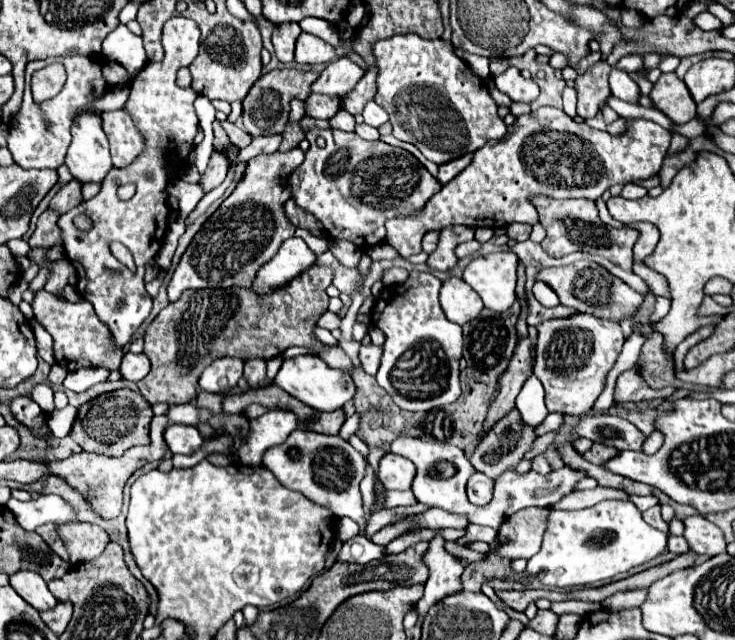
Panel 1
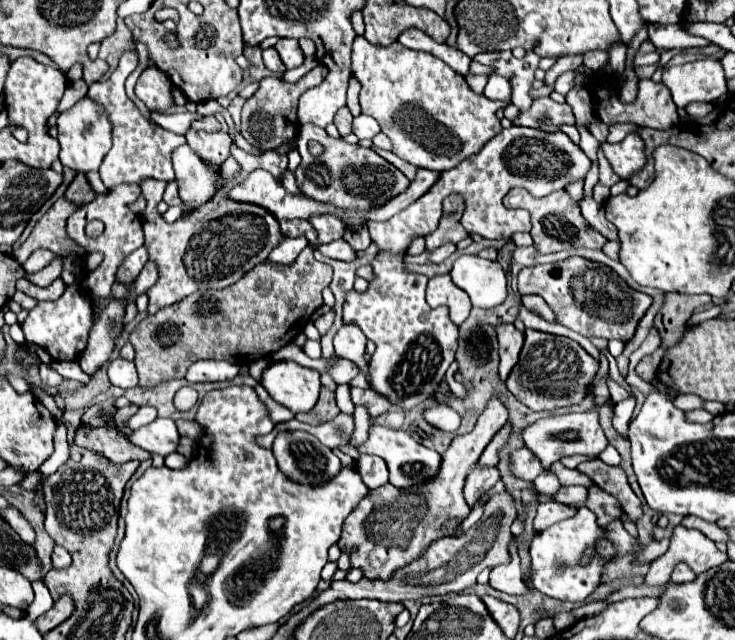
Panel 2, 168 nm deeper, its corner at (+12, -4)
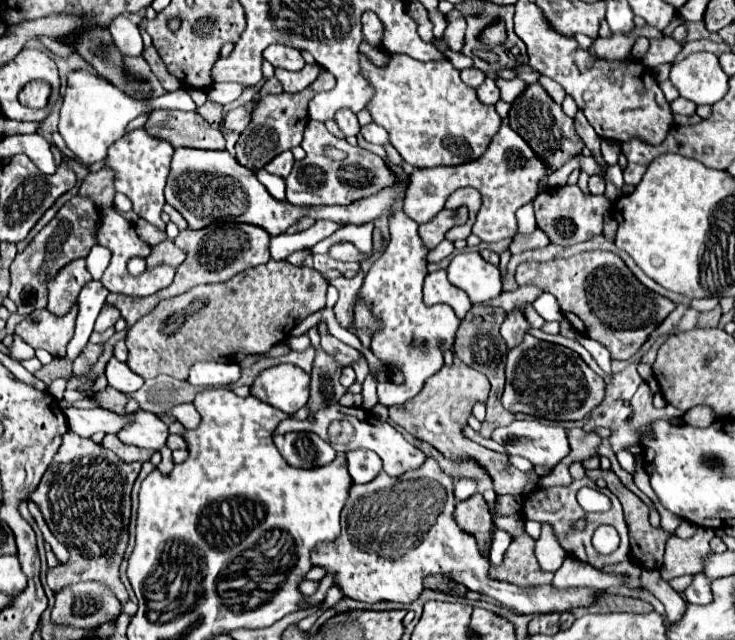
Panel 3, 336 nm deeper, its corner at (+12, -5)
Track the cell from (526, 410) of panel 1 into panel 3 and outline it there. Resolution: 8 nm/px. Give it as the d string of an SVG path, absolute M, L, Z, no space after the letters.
M460 479L454 483L454 495L458 501L470 499L476 493L476 483L472 479Z

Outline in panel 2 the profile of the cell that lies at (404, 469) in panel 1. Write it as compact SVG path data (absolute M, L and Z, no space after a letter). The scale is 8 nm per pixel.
M362 454L356 462L356 472L362 476L362 482L370 488L376 490L378 486L384 486L388 482L388 468L386 462L378 456L368 456Z

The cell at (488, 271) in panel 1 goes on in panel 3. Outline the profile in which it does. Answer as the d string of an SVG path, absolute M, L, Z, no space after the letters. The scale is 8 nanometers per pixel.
M478 251L458 253L448 265L448 281L468 293L472 303L494 299L502 293L498 267L480 257Z

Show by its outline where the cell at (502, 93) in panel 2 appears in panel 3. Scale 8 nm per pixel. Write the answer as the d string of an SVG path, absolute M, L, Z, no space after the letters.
M486 77L486 81L476 89L476 93L484 105L496 105L500 99L500 91L498 91L494 79L490 79L490 77Z

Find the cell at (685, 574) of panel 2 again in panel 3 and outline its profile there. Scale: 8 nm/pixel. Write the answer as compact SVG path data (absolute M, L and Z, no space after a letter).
M702 573L694 577L694 583L684 591L686 599L694 605L708 605L712 603L712 591L710 591L710 579Z

